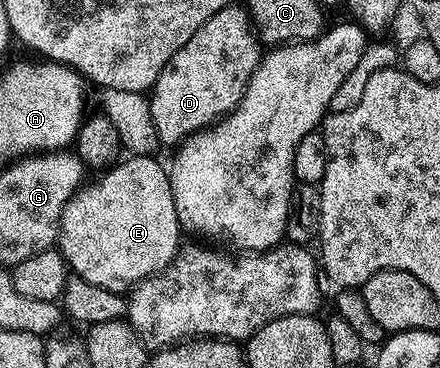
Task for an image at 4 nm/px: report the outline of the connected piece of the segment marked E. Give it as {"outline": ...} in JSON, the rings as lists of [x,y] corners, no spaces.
{"outline":[[[135,155],[115,162],[105,172],[102,183],[85,186],[70,199],[60,219],[57,250],[66,259],[66,266],[84,281],[92,281],[100,289],[129,292],[146,279],[165,270],[180,250],[180,228],[173,205],[170,172],[157,163],[155,156]]]}

